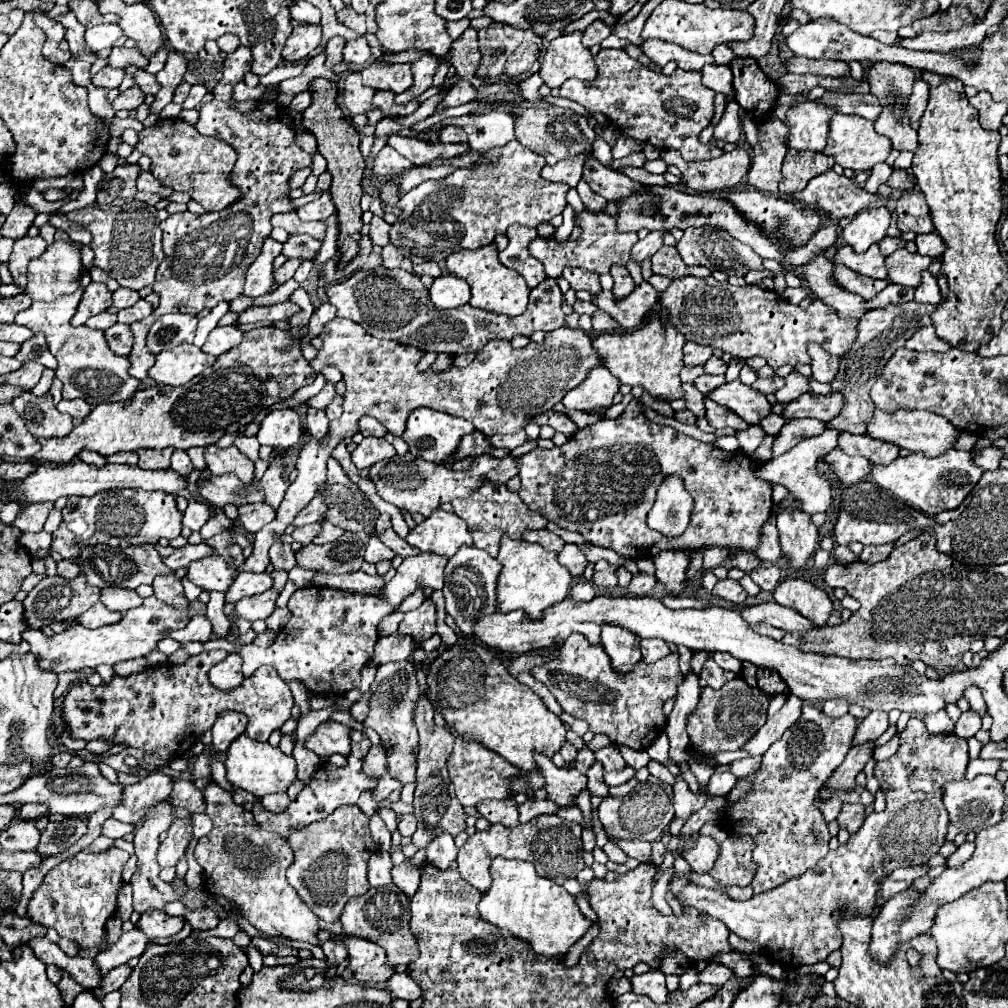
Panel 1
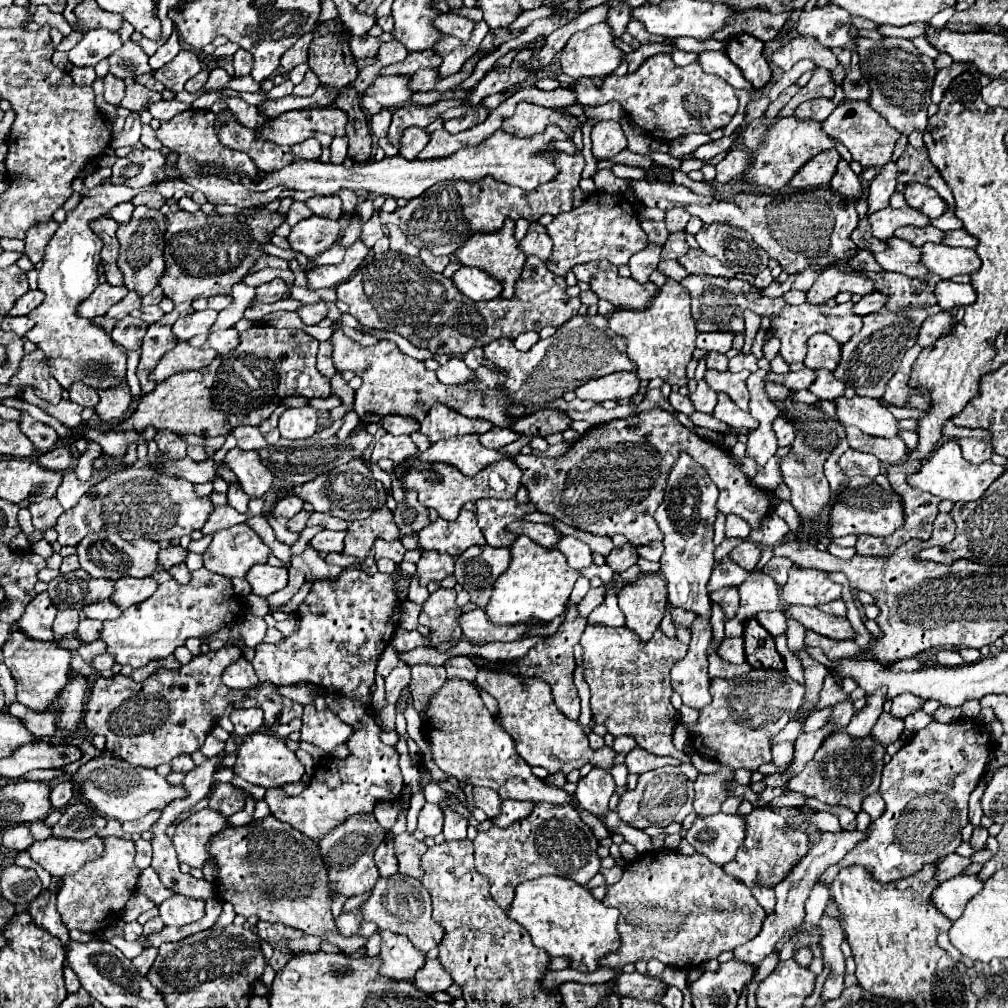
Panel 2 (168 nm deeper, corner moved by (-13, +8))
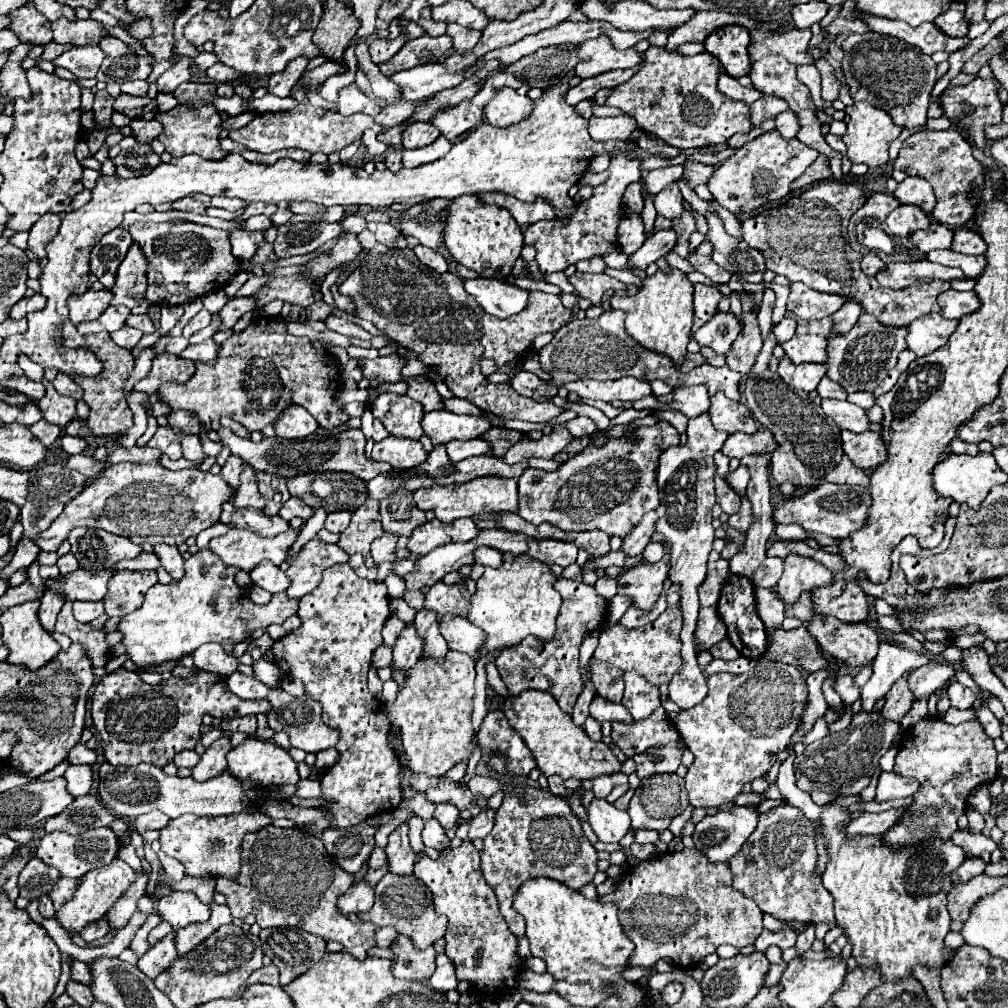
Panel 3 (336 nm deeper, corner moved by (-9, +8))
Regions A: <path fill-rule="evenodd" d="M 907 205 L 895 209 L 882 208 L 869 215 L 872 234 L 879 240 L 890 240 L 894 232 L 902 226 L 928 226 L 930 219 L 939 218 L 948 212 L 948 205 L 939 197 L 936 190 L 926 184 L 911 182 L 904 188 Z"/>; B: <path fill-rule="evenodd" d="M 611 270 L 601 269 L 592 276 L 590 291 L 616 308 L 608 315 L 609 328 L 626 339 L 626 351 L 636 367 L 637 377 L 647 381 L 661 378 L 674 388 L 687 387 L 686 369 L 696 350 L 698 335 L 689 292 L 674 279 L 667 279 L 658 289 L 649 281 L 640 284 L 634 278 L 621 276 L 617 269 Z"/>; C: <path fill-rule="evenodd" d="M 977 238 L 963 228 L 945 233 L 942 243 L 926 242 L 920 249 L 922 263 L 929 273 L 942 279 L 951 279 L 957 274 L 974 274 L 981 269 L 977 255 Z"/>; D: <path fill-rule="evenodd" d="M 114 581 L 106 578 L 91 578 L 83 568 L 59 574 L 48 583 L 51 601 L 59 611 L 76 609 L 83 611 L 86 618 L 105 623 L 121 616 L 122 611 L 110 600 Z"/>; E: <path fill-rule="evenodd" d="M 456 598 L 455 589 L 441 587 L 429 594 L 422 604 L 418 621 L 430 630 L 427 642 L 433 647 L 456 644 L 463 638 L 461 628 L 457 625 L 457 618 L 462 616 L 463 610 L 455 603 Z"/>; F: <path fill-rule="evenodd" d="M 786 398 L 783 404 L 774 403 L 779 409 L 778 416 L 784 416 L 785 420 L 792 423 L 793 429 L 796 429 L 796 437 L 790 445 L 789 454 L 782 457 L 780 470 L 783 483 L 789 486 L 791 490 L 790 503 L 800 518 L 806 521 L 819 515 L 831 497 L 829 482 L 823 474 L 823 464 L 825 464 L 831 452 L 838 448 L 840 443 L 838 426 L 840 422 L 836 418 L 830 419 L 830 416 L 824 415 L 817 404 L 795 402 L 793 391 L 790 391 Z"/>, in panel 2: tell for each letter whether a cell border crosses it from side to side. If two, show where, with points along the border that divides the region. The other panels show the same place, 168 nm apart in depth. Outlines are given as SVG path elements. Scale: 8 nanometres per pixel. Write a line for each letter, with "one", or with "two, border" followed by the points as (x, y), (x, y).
A: two, border (907, 205), (916, 207), (929, 219)
B: two, border (658, 289), (642, 310), (616, 309)
C: two, border (941, 243), (958, 246), (975, 249)
D: two, border (109, 599), (105, 598), (89, 603), (82, 609)
E: one
F: one

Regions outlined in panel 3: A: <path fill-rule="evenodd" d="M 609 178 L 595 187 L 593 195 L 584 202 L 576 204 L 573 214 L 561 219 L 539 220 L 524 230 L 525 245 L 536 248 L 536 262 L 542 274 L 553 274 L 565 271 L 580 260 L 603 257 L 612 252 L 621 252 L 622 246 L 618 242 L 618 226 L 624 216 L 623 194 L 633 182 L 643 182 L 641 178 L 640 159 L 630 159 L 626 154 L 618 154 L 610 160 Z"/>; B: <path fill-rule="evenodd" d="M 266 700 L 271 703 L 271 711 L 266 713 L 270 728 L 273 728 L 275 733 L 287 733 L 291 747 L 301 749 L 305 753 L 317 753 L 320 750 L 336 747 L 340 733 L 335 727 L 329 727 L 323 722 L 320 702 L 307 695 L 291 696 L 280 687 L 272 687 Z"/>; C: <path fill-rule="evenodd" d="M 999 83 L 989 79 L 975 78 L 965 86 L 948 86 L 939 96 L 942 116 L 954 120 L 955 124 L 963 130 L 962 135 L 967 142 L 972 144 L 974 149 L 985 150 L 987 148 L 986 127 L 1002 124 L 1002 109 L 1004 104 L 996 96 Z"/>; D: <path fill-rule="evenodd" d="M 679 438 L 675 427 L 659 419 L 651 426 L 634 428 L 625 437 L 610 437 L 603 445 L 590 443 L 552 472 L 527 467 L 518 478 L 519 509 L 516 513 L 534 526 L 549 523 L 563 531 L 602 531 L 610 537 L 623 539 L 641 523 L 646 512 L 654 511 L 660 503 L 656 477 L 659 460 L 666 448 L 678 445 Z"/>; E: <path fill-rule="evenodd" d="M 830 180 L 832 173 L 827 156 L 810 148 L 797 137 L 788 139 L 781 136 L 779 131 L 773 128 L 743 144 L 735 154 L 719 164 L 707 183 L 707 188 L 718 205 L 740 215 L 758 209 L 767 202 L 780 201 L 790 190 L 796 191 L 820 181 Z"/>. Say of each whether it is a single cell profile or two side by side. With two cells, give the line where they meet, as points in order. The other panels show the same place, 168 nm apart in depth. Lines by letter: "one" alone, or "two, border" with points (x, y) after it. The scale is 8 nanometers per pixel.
A: one
B: one
C: one
D: one
E: two, border (820, 153), (803, 173), (789, 185), (791, 189)

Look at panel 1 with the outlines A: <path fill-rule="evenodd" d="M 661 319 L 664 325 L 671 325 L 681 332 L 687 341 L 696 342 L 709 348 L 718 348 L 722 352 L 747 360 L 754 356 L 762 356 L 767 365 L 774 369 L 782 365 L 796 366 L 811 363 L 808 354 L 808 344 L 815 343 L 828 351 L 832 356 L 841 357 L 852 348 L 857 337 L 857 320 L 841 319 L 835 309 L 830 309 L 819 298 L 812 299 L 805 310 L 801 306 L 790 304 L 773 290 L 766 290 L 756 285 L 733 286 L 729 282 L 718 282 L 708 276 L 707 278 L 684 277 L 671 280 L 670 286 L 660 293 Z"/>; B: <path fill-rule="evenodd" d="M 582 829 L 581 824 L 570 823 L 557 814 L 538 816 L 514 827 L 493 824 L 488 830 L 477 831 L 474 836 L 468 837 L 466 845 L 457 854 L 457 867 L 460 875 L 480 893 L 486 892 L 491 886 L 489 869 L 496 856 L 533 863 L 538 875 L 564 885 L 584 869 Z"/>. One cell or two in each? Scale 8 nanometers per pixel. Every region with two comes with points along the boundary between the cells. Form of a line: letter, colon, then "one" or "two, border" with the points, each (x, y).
A: one
B: one

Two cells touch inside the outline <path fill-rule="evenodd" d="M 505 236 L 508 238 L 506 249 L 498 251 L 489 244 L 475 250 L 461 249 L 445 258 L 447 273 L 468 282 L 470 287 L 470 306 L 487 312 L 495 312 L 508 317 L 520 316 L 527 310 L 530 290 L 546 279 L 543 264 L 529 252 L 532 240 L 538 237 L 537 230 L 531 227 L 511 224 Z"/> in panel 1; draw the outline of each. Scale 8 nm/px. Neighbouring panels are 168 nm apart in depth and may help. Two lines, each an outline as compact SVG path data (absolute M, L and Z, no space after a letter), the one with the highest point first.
M515 223L507 228L505 236L508 238L508 245L506 249L499 251L500 262L518 272L528 288L534 288L547 277L543 264L529 252L532 240L538 237L537 230Z
M494 243L475 250L461 249L445 258L445 267L447 273L468 282L471 291L469 303L473 308L481 308L508 317L520 316L527 310L531 289L518 272L500 262L498 254Z

